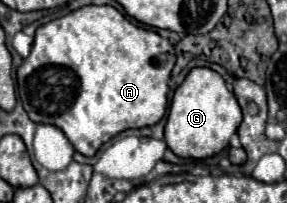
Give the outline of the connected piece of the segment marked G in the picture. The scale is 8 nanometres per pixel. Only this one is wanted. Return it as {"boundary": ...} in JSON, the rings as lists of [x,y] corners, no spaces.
{"boundary":[[[195,67],[173,93],[165,123],[165,143],[177,157],[205,159],[229,145],[231,135],[239,127],[239,119],[241,107],[235,103],[235,95],[227,89],[225,79],[209,67]]]}

